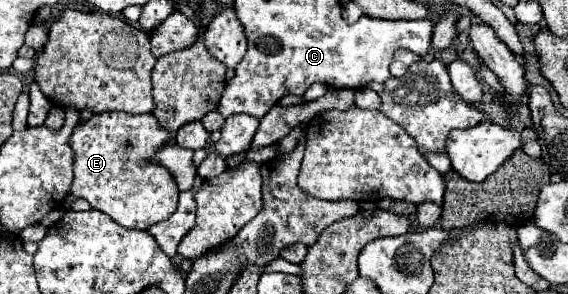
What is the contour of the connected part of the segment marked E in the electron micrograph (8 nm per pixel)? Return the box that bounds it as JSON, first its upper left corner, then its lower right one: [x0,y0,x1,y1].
[65,112,179,230]

